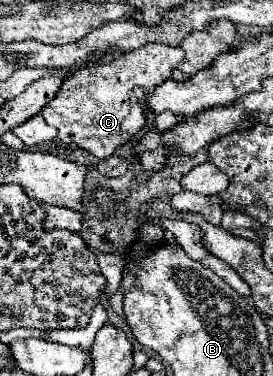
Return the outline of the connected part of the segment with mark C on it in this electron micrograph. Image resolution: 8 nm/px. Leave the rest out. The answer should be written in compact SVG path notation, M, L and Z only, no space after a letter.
M147 43L137 51L119 53L111 63L97 63L95 67L85 67L83 71L69 75L63 81L59 95L43 107L41 115L59 131L63 143L75 143L97 159L107 159L117 147L125 145L135 133L139 133L147 121L143 105L131 91L141 87L143 91L153 93L159 83L171 77L171 71L181 61L183 51L179 51L179 47L157 43Z

